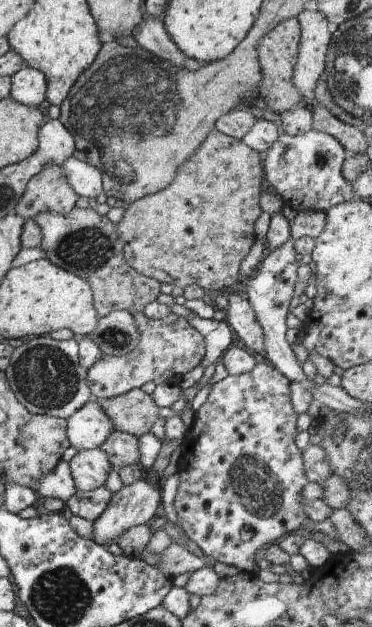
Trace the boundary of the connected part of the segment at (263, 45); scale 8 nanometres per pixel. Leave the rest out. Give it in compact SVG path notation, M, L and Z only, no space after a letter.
M297 18L283 21L267 33L267 37L259 44L259 63L261 65L262 85L260 95L263 101L279 114L292 110L297 105L308 104L304 96L293 83L295 65L297 65L298 47L300 42L300 23Z

